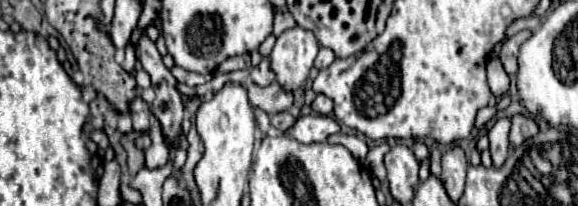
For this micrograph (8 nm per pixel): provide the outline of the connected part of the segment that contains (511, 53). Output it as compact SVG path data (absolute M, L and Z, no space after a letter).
M522 30L522 32L514 34L512 38L508 38L508 40L502 44L500 62L502 62L502 66L504 66L504 70L506 70L508 76L516 74L516 70L518 70L518 62L516 62L518 50L520 50L520 46L530 38L530 34L532 34L530 30Z

